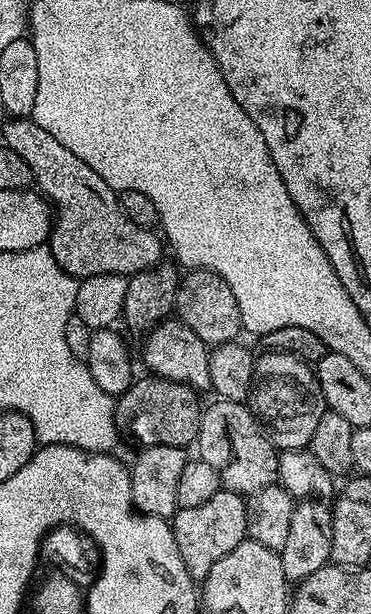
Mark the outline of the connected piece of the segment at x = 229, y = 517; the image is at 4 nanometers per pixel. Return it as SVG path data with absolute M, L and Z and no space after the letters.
M221 491L199 507L177 509L170 524L174 543L178 543L178 555L182 555L182 563L186 563L186 571L190 571L193 581L202 583L206 575L210 575L210 567L214 567L222 555L230 555L238 543L245 541L246 501L239 493Z

